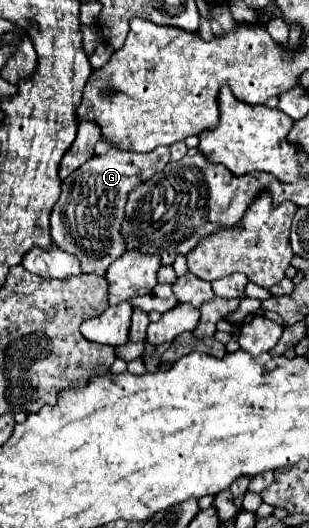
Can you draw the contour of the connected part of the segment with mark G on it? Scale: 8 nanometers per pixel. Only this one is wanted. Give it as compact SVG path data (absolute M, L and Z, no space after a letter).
M111 147L101 157L91 157L75 173L61 183L61 197L51 211L51 237L53 243L75 255L81 261L83 273L105 275L109 265L125 253L121 239L121 223L125 221L127 193L163 171L169 163L169 147L155 149L151 153L121 151Z

